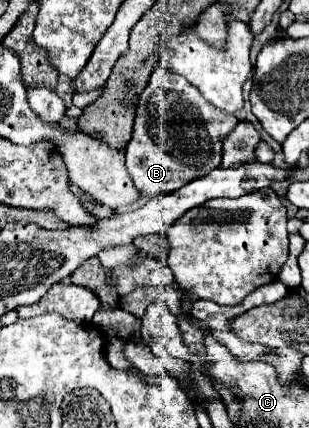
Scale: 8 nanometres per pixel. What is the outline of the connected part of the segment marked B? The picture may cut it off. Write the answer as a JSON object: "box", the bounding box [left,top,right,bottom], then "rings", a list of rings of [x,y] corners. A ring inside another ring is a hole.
{"box":[126,66,238,196],"rings":[[[156,66],[150,74],[148,86],[140,94],[134,134],[126,146],[126,168],[134,186],[150,196],[160,196],[186,186],[190,180],[210,174],[222,164],[222,144],[226,136],[238,126],[238,118],[232,114],[222,114],[214,110],[200,94],[174,72]],[[190,128],[194,138],[186,136],[182,130]]]}

